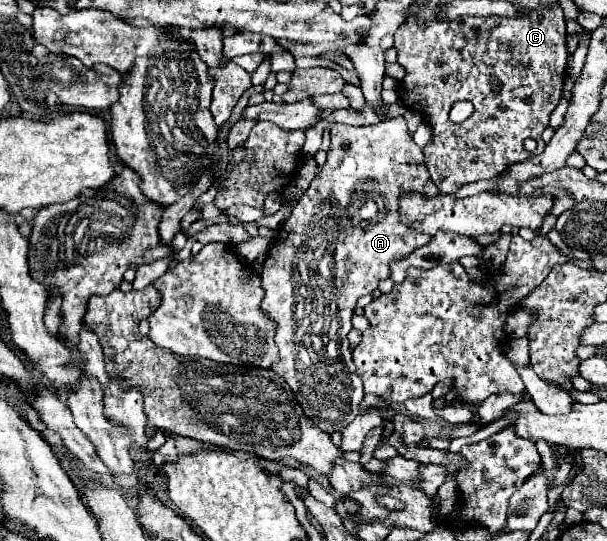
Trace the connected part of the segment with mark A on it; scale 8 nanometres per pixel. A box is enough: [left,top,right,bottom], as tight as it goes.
[261,117,439,435]

